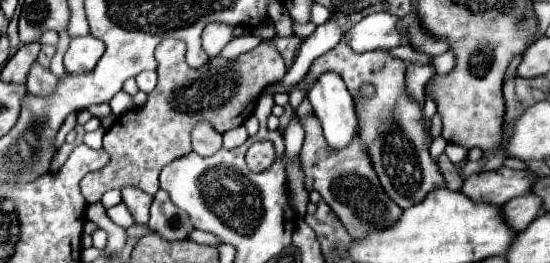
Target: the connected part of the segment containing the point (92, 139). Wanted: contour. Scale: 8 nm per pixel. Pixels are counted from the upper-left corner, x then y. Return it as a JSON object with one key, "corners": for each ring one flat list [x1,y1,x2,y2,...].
{"corners":[[99,127,97,131,85,133,85,139,83,139,83,143,85,143,85,145,89,145,89,147,93,147,93,149,101,149,101,139,103,139,105,131,107,131,107,129]]}

